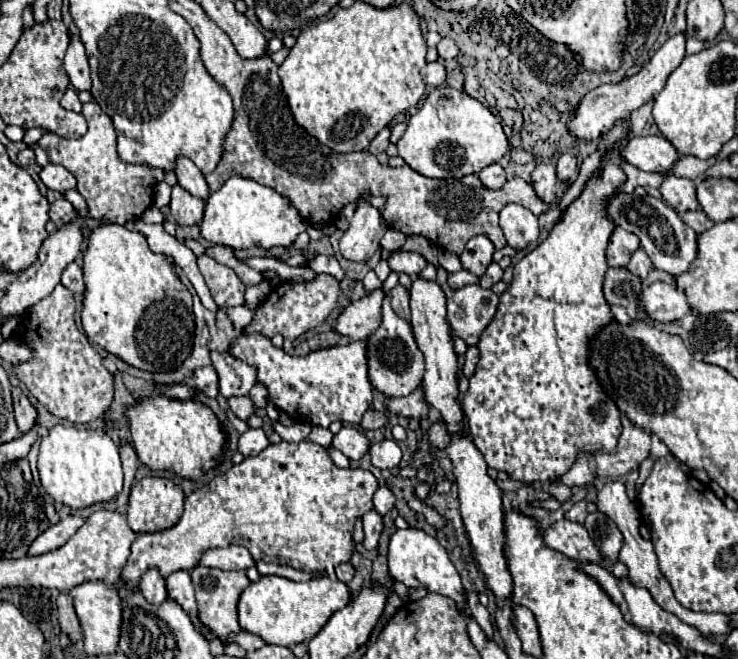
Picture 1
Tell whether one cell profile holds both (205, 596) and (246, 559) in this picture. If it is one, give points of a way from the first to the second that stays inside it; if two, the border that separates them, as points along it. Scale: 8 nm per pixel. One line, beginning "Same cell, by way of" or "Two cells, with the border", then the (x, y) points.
Two cells, with the border (198, 566), (223, 570), (245, 571)

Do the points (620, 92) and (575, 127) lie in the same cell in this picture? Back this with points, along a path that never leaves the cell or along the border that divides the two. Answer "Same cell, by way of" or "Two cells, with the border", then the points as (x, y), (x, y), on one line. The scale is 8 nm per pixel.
Same cell, by way of (599, 105)

